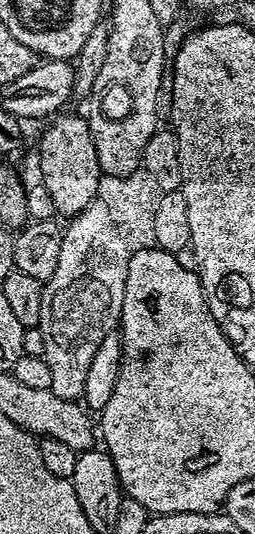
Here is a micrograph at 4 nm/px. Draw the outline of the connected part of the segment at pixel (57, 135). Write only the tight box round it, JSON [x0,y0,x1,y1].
[38,113,101,219]

